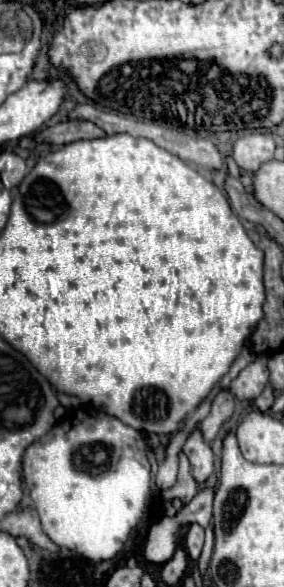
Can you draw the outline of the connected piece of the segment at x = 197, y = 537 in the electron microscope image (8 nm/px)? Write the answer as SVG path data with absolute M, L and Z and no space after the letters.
M192 524L184 536L184 548L192 560L200 558L202 544L204 544L204 528L200 524Z

